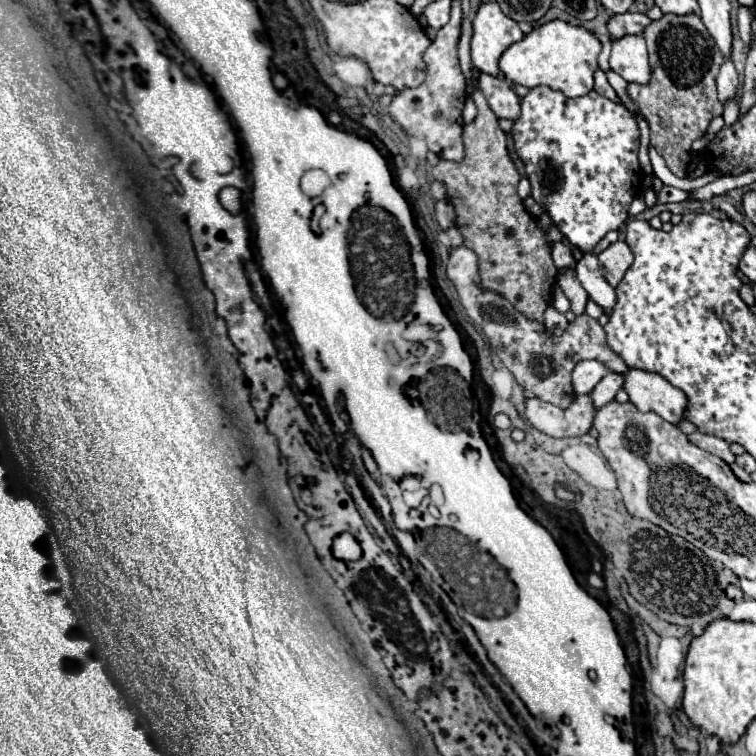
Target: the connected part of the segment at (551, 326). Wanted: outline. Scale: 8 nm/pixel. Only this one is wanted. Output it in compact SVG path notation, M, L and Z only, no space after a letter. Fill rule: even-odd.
M550 305L550 307L546 309L546 313L544 313L544 325L546 325L546 329L548 329L550 333L562 335L564 329L568 327L568 321L566 321L566 317L564 317L562 313L558 313L558 311Z

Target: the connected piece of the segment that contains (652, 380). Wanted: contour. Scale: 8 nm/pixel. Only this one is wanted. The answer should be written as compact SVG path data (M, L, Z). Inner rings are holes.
M630 367L624 377L624 391L640 411L656 411L662 419L670 423L682 421L686 409L686 395L674 389L662 375L646 373L644 369Z

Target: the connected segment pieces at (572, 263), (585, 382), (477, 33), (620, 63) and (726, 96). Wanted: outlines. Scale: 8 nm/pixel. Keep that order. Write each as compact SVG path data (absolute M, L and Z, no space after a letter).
M556 241L554 245L550 245L550 253L552 253L552 261L558 269L562 269L562 267L572 267L574 269L576 267L576 259L572 257L570 249L562 241Z
M578 361L572 371L572 385L576 395L586 395L594 389L594 385L608 373L606 365L600 361Z
M482 1L472 21L472 65L484 73L502 77L498 71L498 59L512 43L520 41L522 37L524 33L520 31L518 23L506 17L496 1Z
M624 35L614 39L610 53L610 69L630 83L648 83L650 65L642 35Z
M731 59L725 60L724 65L720 67L716 85L718 85L718 99L722 103L726 103L726 101L730 101L730 99L734 99L738 95L740 79L738 79L738 73L736 73Z

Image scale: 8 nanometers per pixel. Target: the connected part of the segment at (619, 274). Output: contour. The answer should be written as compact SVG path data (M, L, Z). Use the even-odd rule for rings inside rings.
M616 241L612 243L608 249L604 249L600 255L600 267L602 267L602 275L604 279L616 287L618 281L624 277L626 269L632 265L634 255L630 251L630 247L624 241Z

